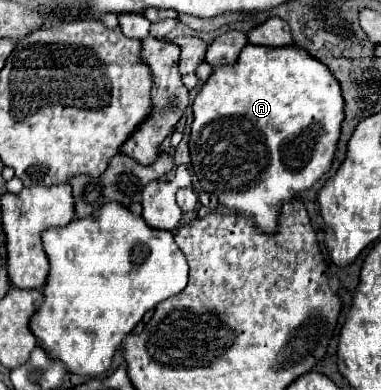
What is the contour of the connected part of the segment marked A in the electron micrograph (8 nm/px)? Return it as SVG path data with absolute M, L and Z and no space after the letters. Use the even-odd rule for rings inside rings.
M247 43L243 47L243 51L239 53L239 59L229 65L229 67L217 67L211 77L205 81L205 85L201 87L201 91L197 93L195 101L193 101L193 113L195 113L195 121L191 125L191 163L193 163L193 173L199 177L201 189L207 193L213 193L219 203L223 203L229 209L241 211L245 215L251 215L257 223L259 229L263 229L265 233L273 233L277 227L277 211L281 207L281 203L293 199L297 193L309 189L313 183L317 183L325 171L329 171L331 161L335 157L335 147L337 147L337 139L341 133L341 119L343 119L343 99L341 99L341 91L337 87L337 83L333 81L333 75L329 73L329 69L323 63L317 63L311 55L305 55L305 51L301 51L301 47L261 47L261 45L251 45Z

